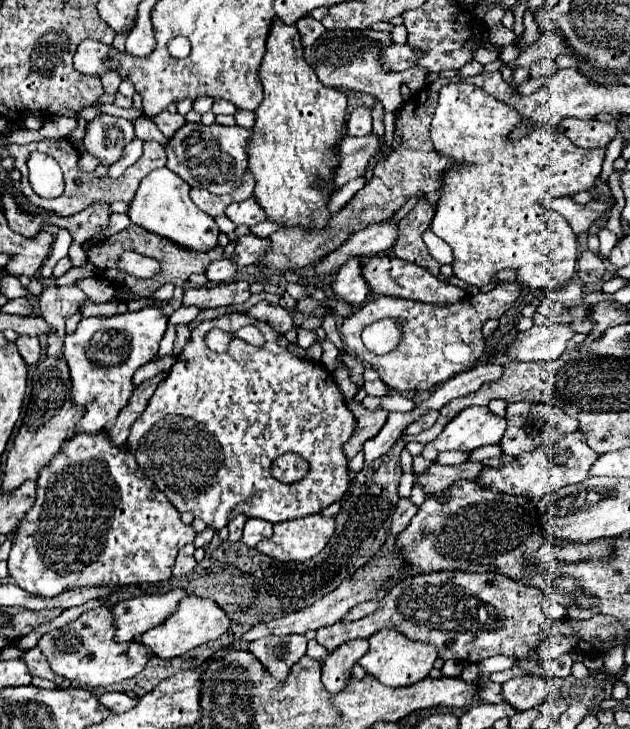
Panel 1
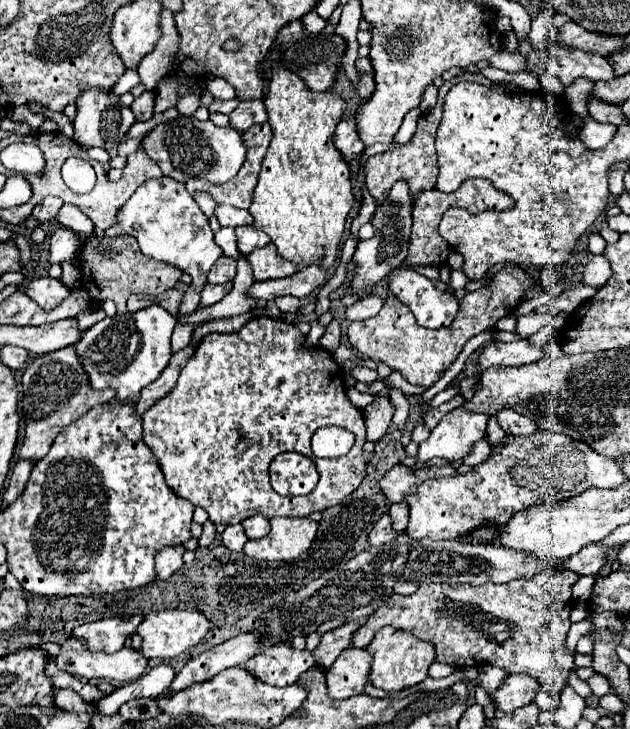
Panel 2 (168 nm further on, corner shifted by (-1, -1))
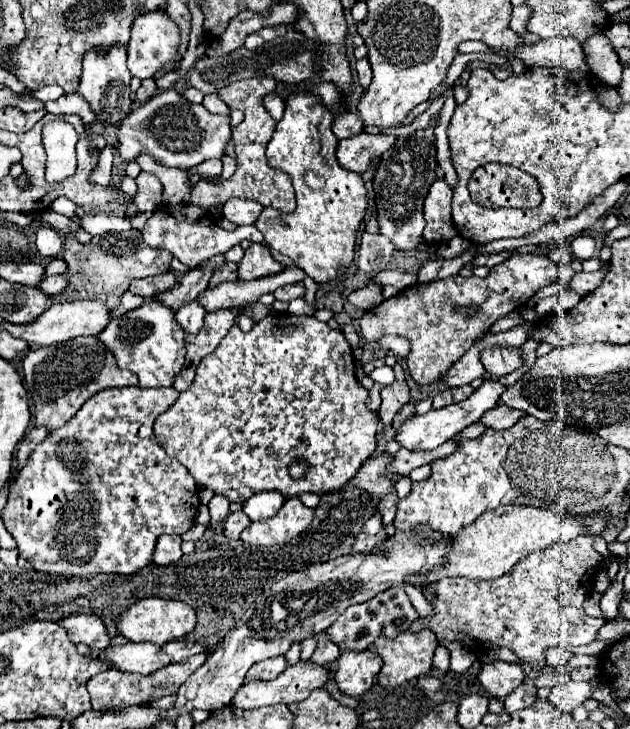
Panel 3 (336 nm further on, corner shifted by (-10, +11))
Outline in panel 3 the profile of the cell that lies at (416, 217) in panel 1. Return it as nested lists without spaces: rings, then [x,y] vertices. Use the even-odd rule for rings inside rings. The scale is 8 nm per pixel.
[[[436,180],[430,186],[430,192],[424,202],[424,240],[428,244],[442,244],[456,236],[456,226],[450,218],[450,200],[452,188],[446,180]]]

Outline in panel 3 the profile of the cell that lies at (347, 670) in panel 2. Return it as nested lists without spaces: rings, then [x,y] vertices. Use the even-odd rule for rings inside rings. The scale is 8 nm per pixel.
[[[366,648],[362,652],[344,650],[336,660],[334,680],[340,692],[360,698],[366,690],[372,688],[380,668],[382,668],[382,658],[374,648]]]

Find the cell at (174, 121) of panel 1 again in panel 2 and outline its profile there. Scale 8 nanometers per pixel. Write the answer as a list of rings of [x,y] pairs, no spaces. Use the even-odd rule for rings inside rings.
[[[149,90],[141,96],[137,96],[131,104],[131,110],[137,120],[149,120],[153,116],[153,92]]]

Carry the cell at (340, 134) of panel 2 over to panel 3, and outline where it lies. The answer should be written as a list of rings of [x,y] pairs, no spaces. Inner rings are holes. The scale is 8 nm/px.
[[[360,132],[356,136],[344,138],[338,142],[338,162],[354,172],[368,172],[370,170],[370,158],[386,152],[390,146],[384,146],[384,136],[370,136],[366,132]]]

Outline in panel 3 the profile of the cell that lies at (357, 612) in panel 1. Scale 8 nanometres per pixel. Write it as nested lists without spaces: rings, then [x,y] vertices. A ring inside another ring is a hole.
[[[324,632],[318,636],[318,648],[316,652],[312,654],[312,662],[318,662],[318,664],[328,664],[328,662],[334,662],[340,654],[340,648],[336,642],[332,642],[332,638]]]

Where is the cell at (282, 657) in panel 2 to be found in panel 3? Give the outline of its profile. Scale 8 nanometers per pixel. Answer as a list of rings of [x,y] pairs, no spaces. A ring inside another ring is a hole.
[[[274,656],[274,658],[262,660],[260,664],[254,664],[254,666],[248,670],[246,680],[252,680],[252,678],[258,678],[258,680],[272,680],[272,678],[276,678],[278,674],[282,674],[286,668],[288,668],[286,656]]]

